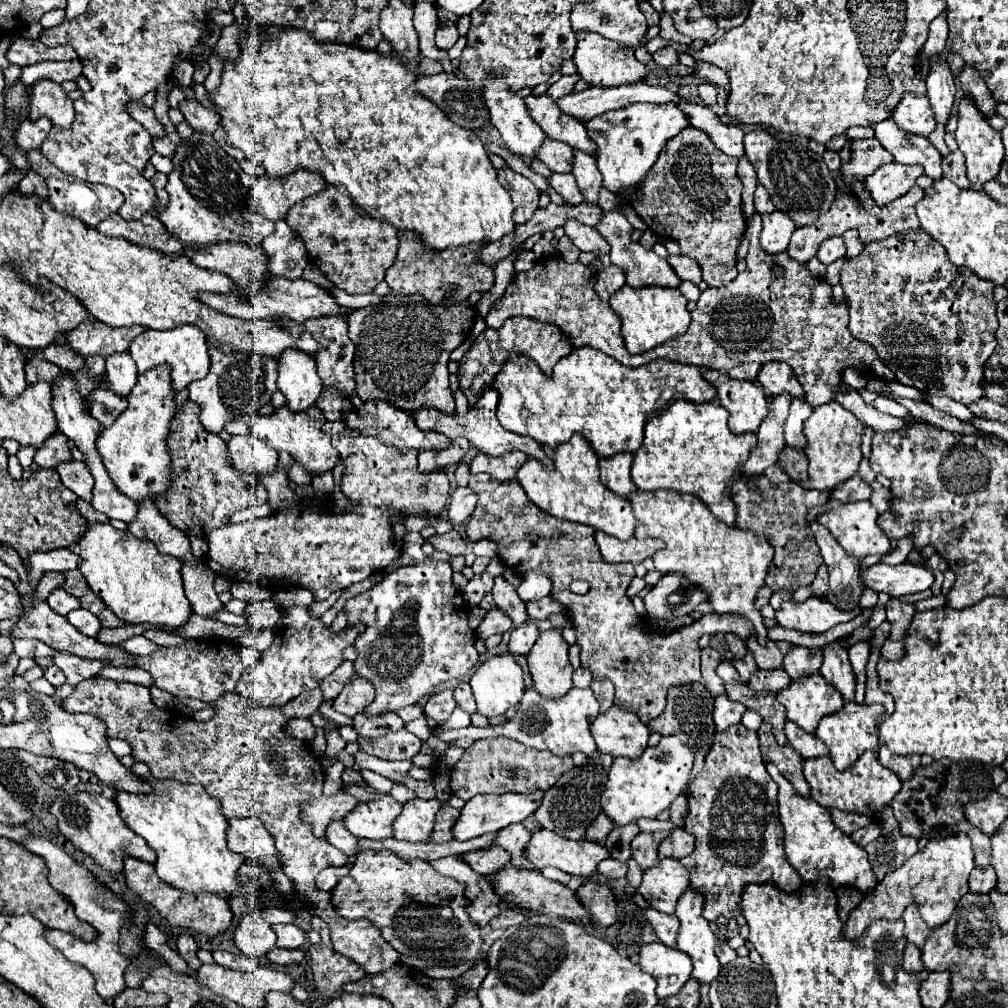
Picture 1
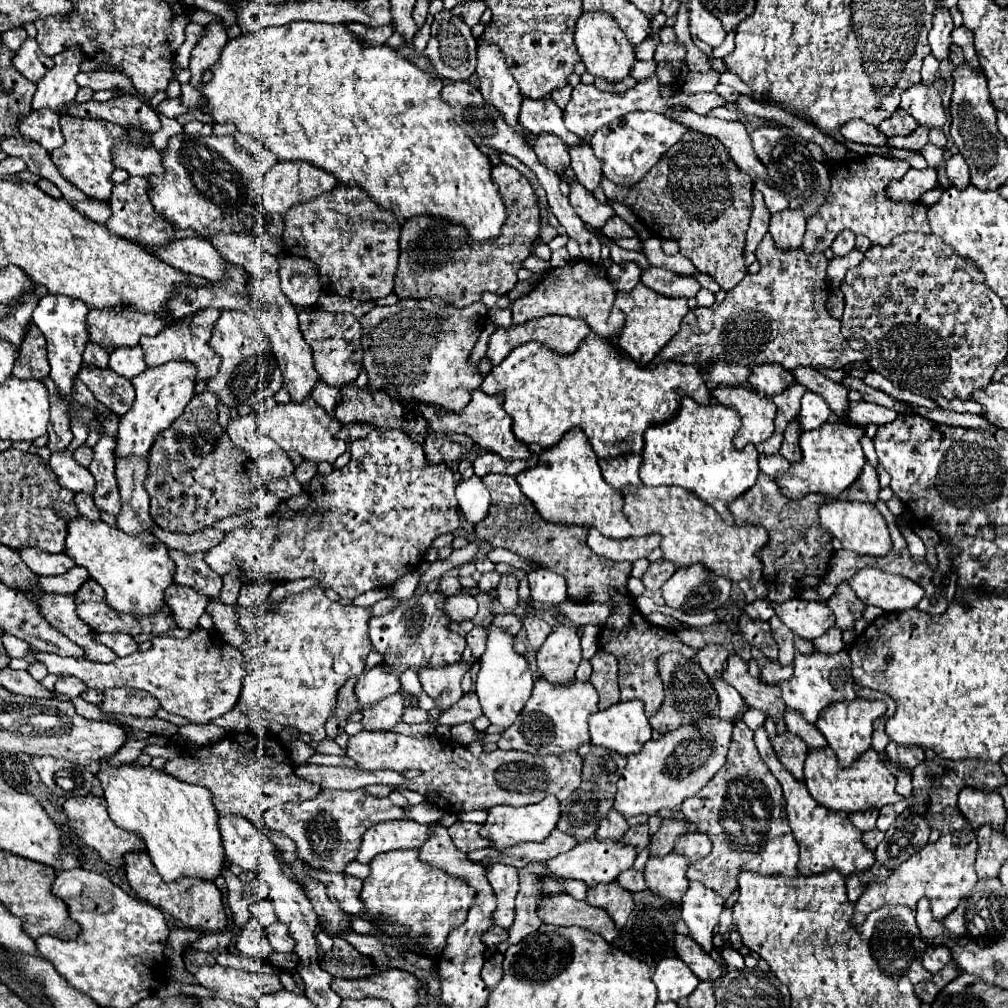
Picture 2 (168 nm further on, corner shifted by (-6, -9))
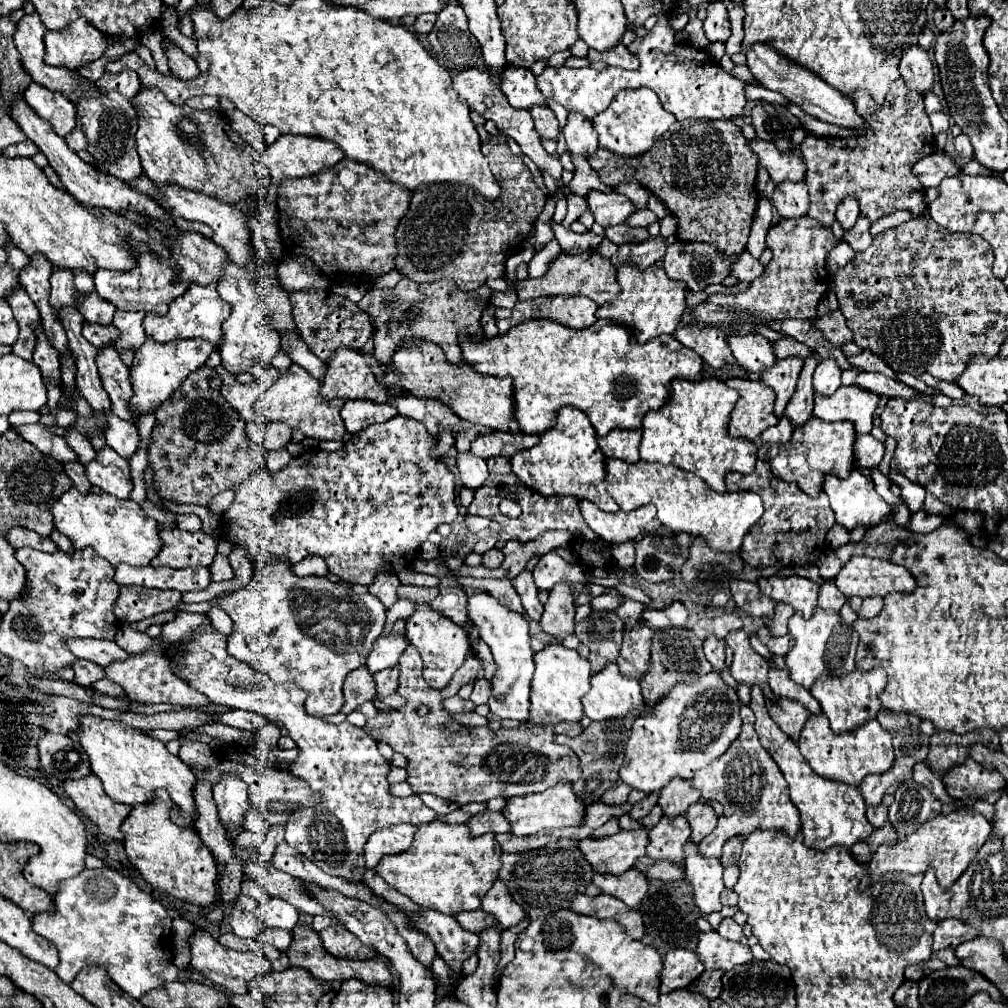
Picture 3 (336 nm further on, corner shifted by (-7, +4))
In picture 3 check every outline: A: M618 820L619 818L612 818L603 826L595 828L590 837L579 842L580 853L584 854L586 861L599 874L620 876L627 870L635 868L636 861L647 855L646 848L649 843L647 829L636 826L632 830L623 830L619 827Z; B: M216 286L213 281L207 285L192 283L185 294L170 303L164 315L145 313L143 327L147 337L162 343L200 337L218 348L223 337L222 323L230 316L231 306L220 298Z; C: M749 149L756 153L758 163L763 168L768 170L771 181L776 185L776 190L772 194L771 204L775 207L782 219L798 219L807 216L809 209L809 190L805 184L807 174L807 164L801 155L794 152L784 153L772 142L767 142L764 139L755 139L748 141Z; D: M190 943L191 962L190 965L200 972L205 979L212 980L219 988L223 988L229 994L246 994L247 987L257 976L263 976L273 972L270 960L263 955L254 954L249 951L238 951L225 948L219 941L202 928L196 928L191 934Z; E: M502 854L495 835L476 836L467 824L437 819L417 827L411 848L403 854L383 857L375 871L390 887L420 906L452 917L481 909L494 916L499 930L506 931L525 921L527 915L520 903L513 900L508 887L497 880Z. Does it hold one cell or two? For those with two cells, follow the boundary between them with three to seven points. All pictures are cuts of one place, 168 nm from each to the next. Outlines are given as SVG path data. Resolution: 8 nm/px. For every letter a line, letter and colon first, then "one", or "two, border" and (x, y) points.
A: two, border (620, 828), (612, 835), (601, 838), (590, 837)
B: one
C: two, border (804, 181), (784, 180), (776, 185)
D: one
E: two, border (496, 878), (481, 899), (480, 908)

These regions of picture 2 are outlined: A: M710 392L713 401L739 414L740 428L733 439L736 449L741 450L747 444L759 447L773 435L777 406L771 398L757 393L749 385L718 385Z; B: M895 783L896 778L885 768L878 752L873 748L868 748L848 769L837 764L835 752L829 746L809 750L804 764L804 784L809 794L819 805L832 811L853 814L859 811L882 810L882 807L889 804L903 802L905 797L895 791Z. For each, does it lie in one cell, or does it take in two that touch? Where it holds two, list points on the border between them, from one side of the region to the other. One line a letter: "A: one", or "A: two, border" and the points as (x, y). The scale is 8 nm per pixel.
A: one
B: one

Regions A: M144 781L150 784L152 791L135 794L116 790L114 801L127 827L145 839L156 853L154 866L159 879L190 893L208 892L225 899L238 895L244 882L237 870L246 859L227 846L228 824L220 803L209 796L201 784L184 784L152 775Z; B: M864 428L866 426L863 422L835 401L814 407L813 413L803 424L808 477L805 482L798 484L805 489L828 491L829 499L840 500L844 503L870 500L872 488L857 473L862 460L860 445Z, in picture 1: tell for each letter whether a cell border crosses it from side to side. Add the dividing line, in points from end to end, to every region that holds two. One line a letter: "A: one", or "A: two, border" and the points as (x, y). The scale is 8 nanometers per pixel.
A: one
B: two, border (856, 473), (841, 481), (829, 492)

